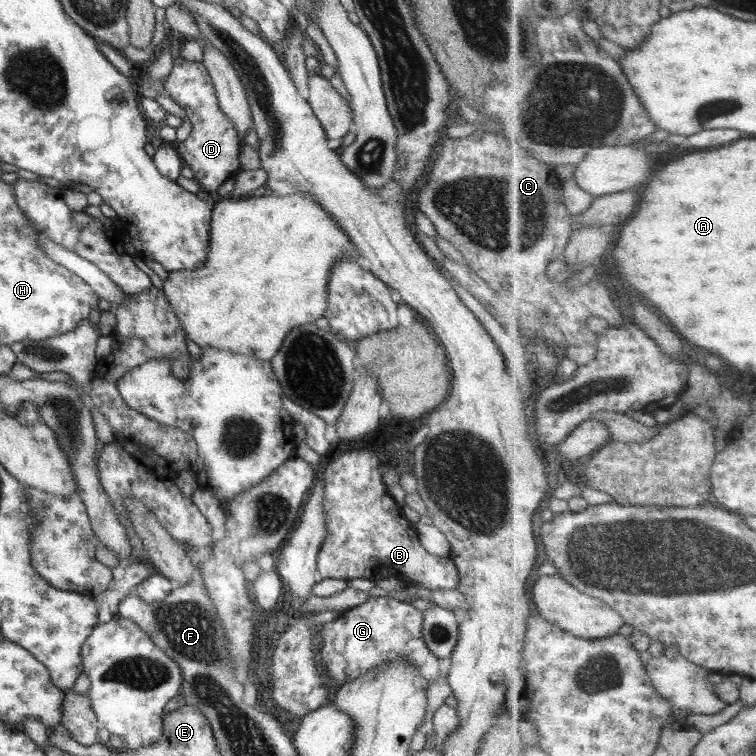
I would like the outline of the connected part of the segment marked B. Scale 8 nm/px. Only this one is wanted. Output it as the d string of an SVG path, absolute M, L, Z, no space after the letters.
M354 450L336 454L326 466L324 474L324 517L326 538L319 547L317 571L322 579L368 578L377 581L395 576L407 586L424 586L430 591L458 589L458 569L452 559L434 556L421 545L415 527L403 513L399 504L390 496L382 482L380 462L370 450Z

